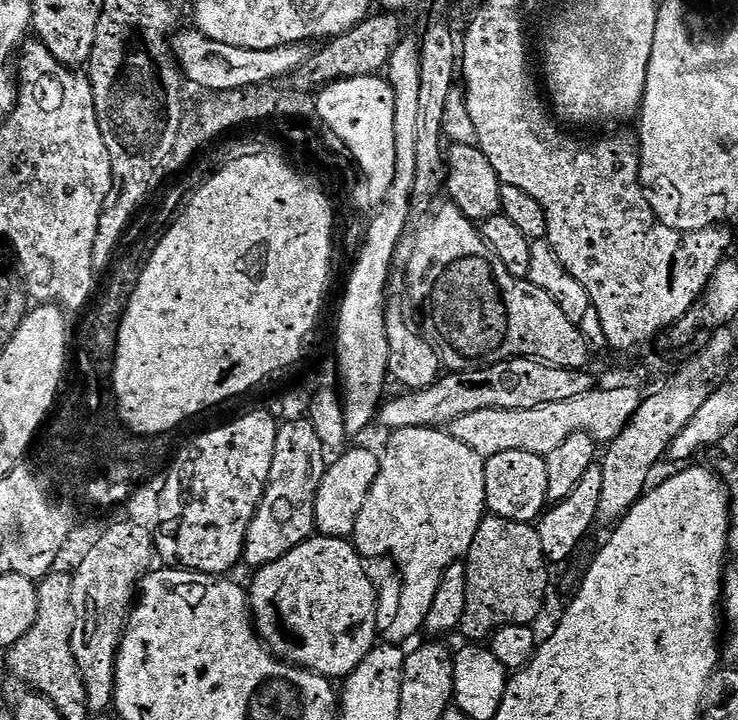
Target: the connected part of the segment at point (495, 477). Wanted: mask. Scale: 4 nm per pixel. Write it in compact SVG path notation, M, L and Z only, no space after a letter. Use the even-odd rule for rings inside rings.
M506 450L506 454L494 454L484 462L486 478L486 508L491 515L501 516L523 524L539 521L548 499L548 479L543 456L526 450Z

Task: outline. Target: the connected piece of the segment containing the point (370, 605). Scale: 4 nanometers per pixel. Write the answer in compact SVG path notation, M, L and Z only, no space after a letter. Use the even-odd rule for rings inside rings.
M316 534L313 535L312 539L294 546L294 550L290 550L290 554L282 554L282 558L278 558L278 562L270 562L265 568L259 569L253 575L256 577L252 580L252 588L250 584L248 602L252 609L252 622L256 626L256 634L264 641L268 651L277 660L314 672L318 676L347 678L360 665L362 658L366 658L366 654L370 654L370 650L377 647L378 644L378 639L376 640L376 588L372 585L372 580L368 577L364 564L366 564L365 557L356 551L355 543L344 538Z

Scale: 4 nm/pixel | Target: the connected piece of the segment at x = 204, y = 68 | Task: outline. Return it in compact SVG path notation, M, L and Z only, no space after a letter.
M199 30L175 33L172 51L180 63L180 71L189 85L197 84L200 88L209 88L209 93L233 92L239 88L259 88L272 86L283 78L291 77L302 62L310 55L308 44L283 44L270 50L246 50L238 46L226 46L224 42L214 42Z

